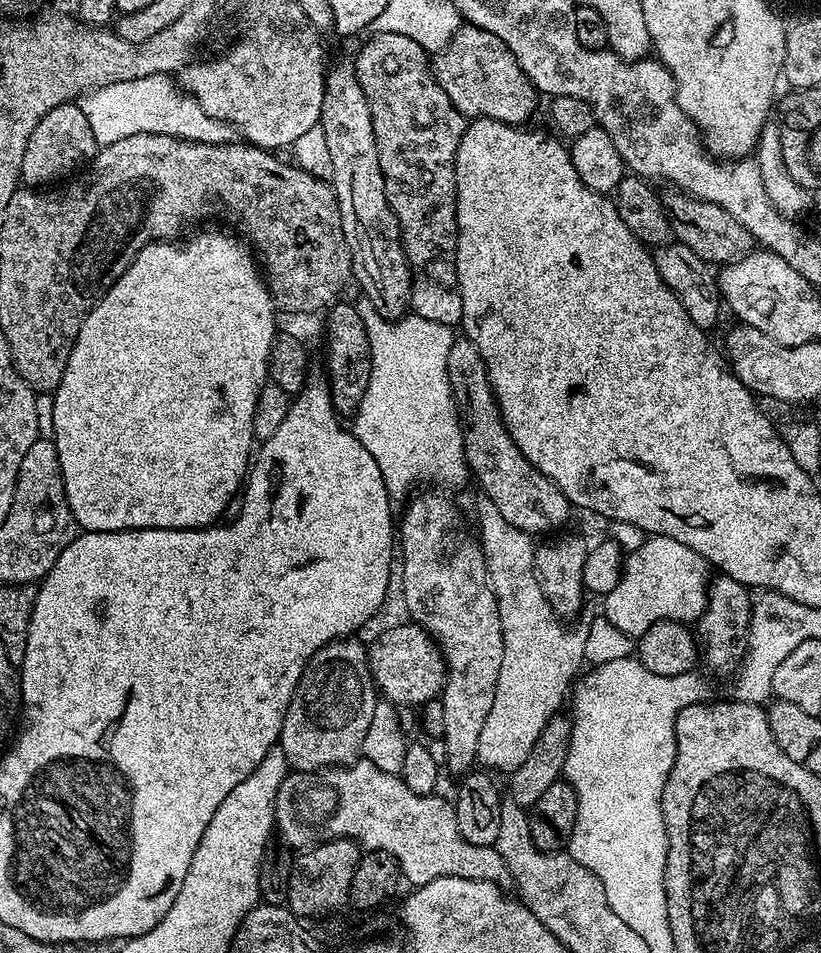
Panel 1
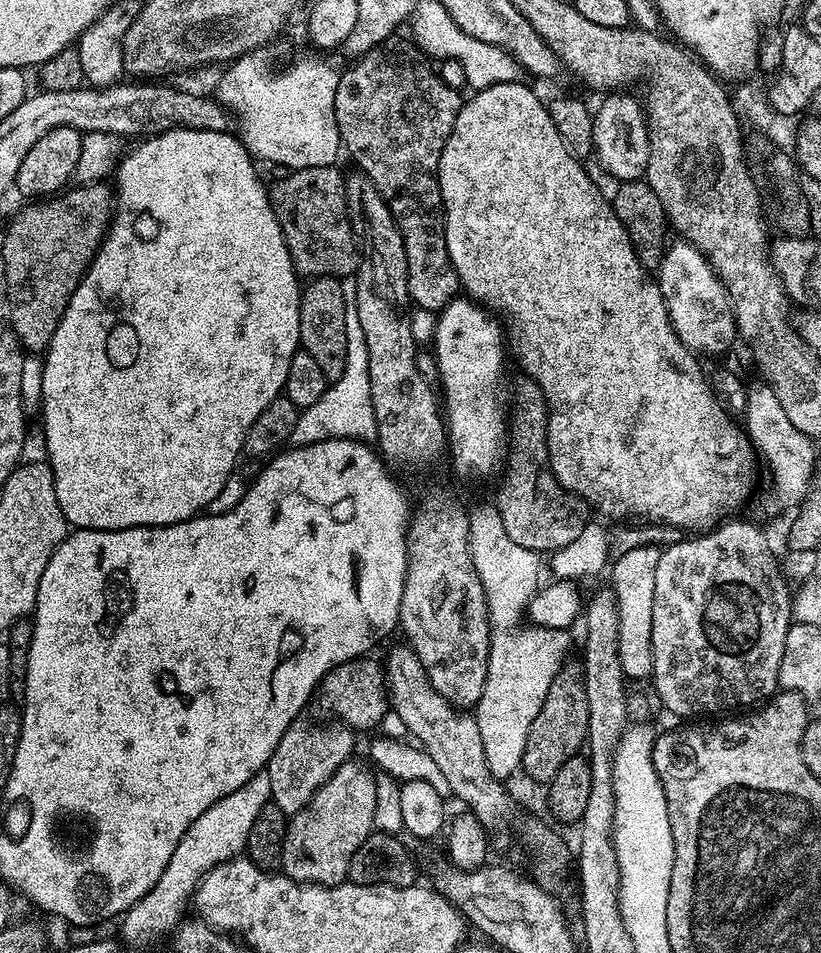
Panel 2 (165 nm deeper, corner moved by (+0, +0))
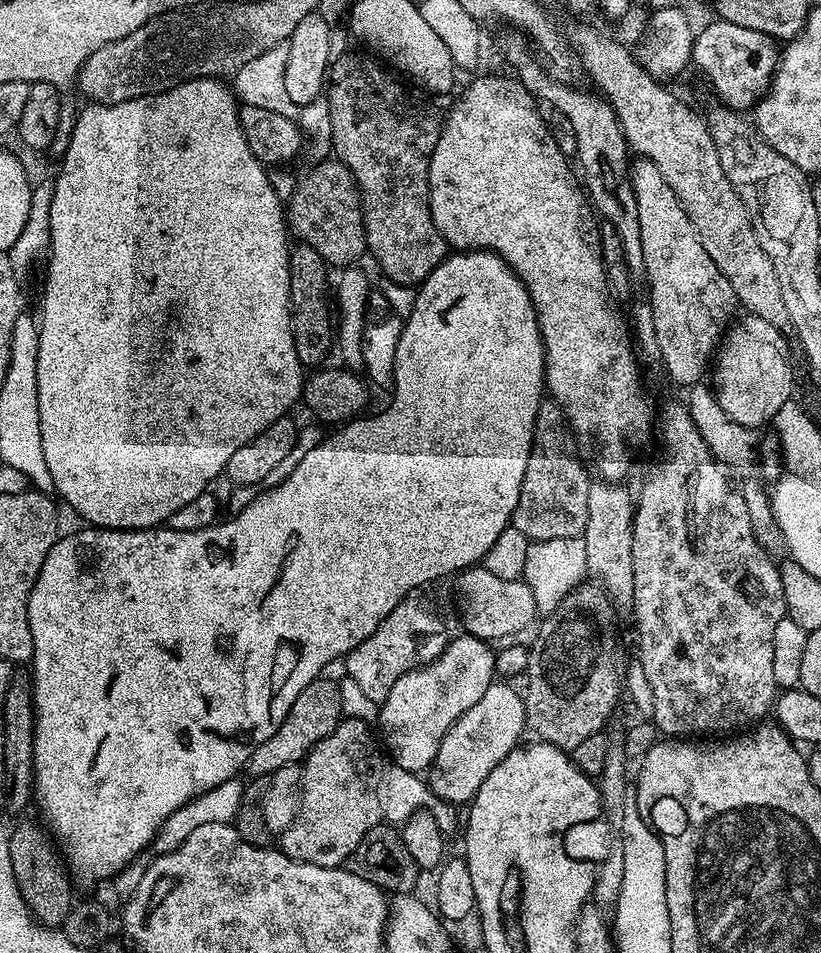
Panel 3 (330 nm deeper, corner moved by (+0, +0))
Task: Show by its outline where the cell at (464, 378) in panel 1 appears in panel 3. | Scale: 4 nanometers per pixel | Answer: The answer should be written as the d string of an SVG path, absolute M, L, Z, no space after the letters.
M545 398L538 410L530 458L526 462L526 478L522 478L522 490L518 494L518 506L511 523L511 527L526 534L530 542L584 535L593 481L576 453L576 443L577 437L569 428L564 411L555 400Z

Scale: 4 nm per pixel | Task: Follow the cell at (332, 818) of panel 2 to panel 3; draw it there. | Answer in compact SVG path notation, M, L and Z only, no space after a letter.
M353 716L341 719L340 725L304 757L300 808L278 843L279 851L291 860L323 868L339 868L348 861L350 854L354 854L358 842L366 838L370 829L381 823L378 786L382 782L386 760L380 757L381 745L376 736L372 737L372 728L367 720Z

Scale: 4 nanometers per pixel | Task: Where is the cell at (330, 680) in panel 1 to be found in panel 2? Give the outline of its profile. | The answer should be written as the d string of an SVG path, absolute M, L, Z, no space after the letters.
M341 724L333 725L330 728L288 728L268 759L265 772L270 778L271 803L278 805L284 815L293 816L300 812L334 771L353 757L356 744L353 729Z

